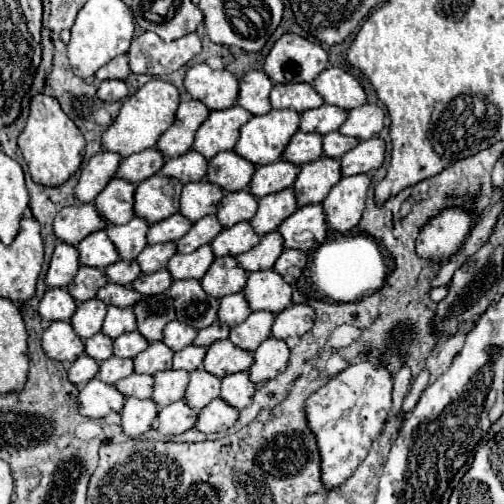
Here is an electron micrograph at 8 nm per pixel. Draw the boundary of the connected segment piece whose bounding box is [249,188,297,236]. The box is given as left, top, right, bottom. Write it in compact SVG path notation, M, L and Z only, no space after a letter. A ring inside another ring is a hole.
M287 188L287 190L281 190L277 194L263 196L259 200L257 214L251 218L249 224L253 226L255 234L265 236L265 234L277 230L279 224L285 218L289 218L295 210L297 210L297 200L293 194L293 188Z

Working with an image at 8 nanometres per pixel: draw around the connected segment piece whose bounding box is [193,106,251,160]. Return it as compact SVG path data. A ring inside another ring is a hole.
M231 106L227 110L215 110L199 126L195 134L193 148L211 160L217 152L233 150L239 140L239 128L251 118L251 114L241 106Z

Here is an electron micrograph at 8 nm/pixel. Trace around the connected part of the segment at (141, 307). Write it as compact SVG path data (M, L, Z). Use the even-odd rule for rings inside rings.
M167 292L157 294L157 296L141 298L141 302L137 302L133 306L133 312L137 316L137 330L149 342L161 340L165 324L175 320L173 300L171 300L171 296Z

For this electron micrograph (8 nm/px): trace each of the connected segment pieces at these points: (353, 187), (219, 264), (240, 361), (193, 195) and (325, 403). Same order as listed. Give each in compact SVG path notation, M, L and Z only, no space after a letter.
M357 174L341 178L331 188L321 206L325 210L325 222L333 230L345 234L359 224L361 214L365 210L365 196L369 190L369 182L371 180L367 174Z
M221 256L213 260L207 274L201 278L201 288L213 298L223 298L227 294L241 292L245 282L247 272L237 266L237 260L233 256Z
M229 340L213 342L207 348L207 354L205 354L205 360L203 360L203 368L217 378L249 370L251 364L253 364L253 354L237 348Z
M199 180L199 182L191 182L183 186L181 192L181 206L179 212L189 220L189 222L197 222L203 216L215 214L217 212L217 204L223 198L223 190L207 180Z
M363 358L333 376L305 402L305 418L321 456L321 482L333 490L353 476L353 470L367 458L373 440L381 434L391 408L393 374L381 364Z

